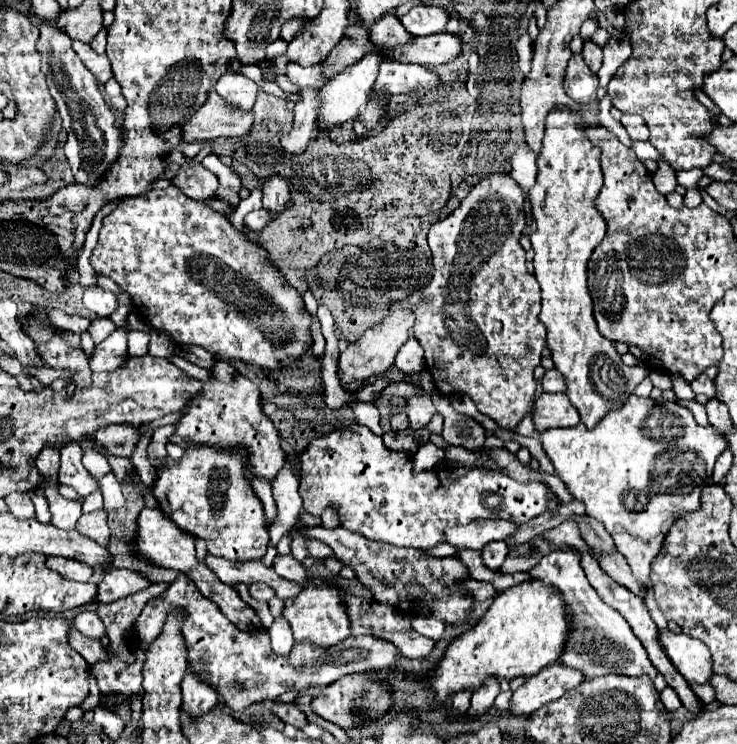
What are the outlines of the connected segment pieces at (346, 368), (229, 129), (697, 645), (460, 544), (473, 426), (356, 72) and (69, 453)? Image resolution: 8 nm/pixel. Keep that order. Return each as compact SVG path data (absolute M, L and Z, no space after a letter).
M396 310L394 314L390 314L390 318L386 318L386 322L378 324L376 328L366 330L358 342L348 344L348 348L344 352L340 352L340 356L338 356L338 380L342 384L352 384L354 380L366 380L366 378L380 376L386 370L390 370L394 364L396 352L410 336L412 324L414 324L414 312Z
M210 88L206 102L182 126L182 138L184 142L196 142L220 136L242 136L252 128L252 118L252 112L230 112L226 100Z
M666 628L658 632L658 642L666 650L670 662L688 682L706 684L710 680L712 656L708 646L704 646L700 640L684 632L672 632Z
M478 520L468 526L454 526L446 530L446 544L458 550L482 550L492 540L504 540L516 530L516 524L504 520Z
M434 392L432 400L434 400L436 410L444 416L444 432L442 432L442 438L448 444L464 446L468 450L478 450L480 446L484 446L486 434L484 434L484 428L478 422L474 422L468 416L454 416L450 412L448 398L444 398L440 392Z
M370 52L366 54L360 62L356 62L354 66L350 66L348 70L340 72L338 76L332 78L330 84L324 86L322 90L322 110L320 110L320 116L318 116L318 128L320 130L332 130L336 126L342 126L344 122L356 118L356 114L360 114L366 104L368 104L368 92L372 90L372 84L378 76L378 66L382 62L382 54L378 52Z
M70 442L60 450L60 472L58 482L72 486L80 496L88 496L90 492L98 490L98 480L82 466L82 448L78 442Z

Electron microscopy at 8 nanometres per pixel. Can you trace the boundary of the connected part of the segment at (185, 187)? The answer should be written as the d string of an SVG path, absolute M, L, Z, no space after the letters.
M209 148L200 150L198 156L188 164L184 164L178 170L178 174L170 180L172 186L176 186L178 190L182 190L186 196L194 200L214 198L214 190L218 188L218 178L208 168L202 166L202 158L210 153Z

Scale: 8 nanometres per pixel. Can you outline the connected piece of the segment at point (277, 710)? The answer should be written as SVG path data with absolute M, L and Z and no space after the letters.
M274 704L272 706L272 714L278 716L284 724L292 724L294 728L306 726L306 716L296 706L282 706L282 704L278 706L278 704Z

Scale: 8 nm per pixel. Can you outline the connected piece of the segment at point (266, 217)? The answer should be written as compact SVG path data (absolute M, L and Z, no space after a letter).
M260 208L260 210L256 210L256 212L250 212L250 214L244 218L244 224L246 224L252 232L260 234L262 228L270 224L270 214L268 214L264 208Z

